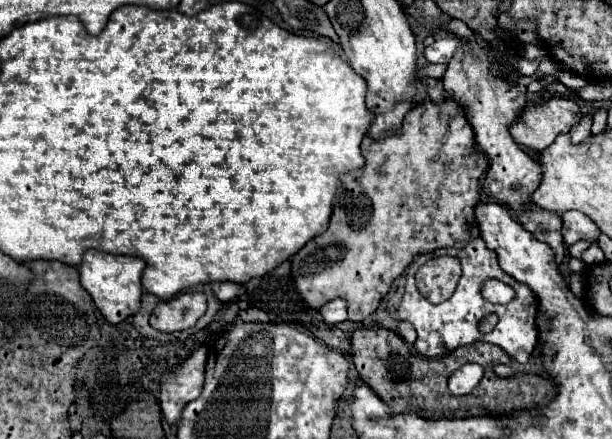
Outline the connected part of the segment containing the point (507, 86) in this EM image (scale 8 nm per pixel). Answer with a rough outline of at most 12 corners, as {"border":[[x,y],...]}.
{"border":[[462,20],[442,82],[490,158],[482,188],[528,212],[542,166],[510,136],[526,86],[490,74]]}

